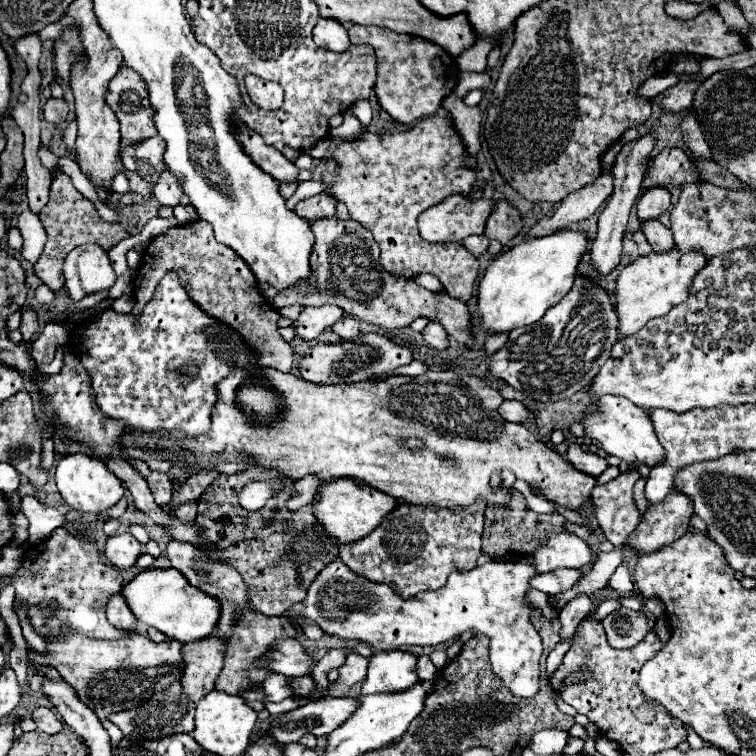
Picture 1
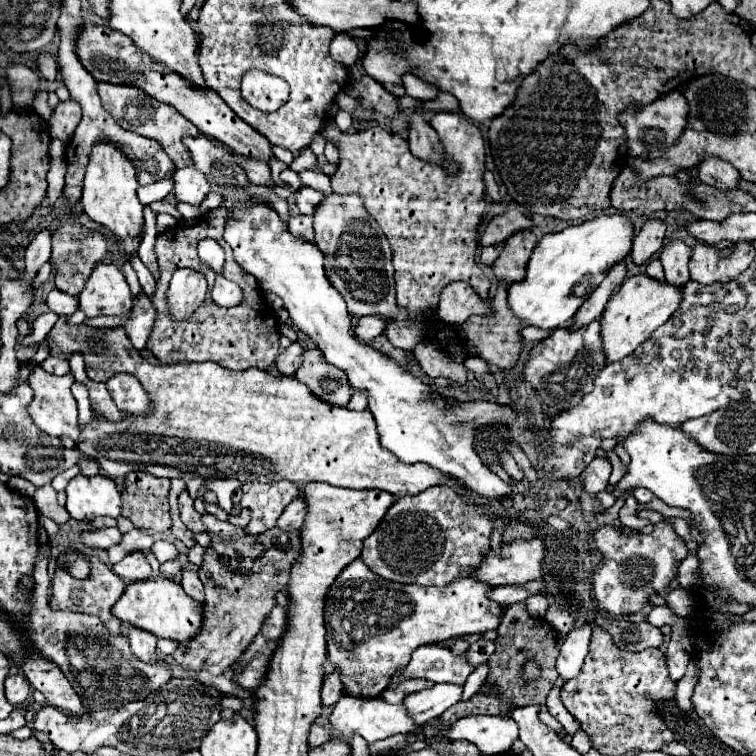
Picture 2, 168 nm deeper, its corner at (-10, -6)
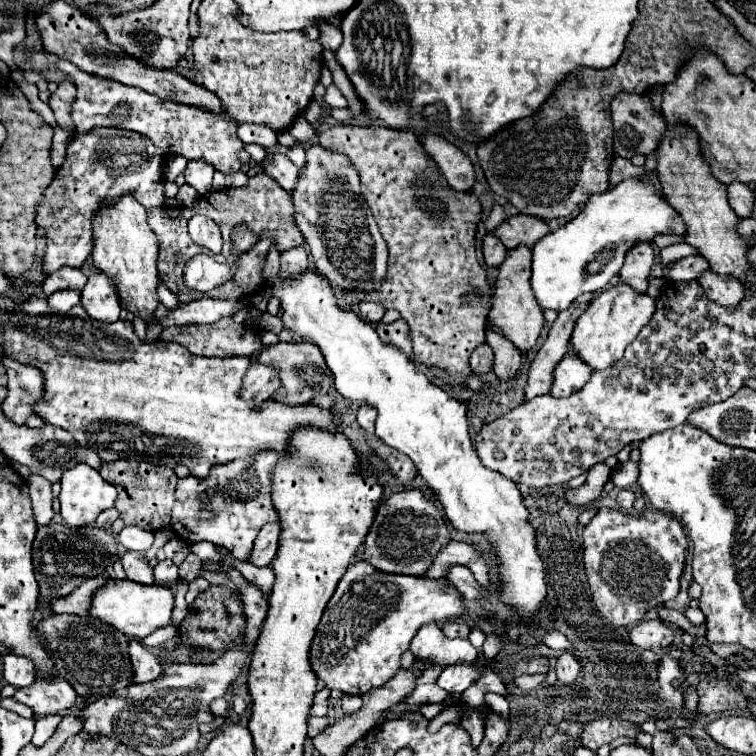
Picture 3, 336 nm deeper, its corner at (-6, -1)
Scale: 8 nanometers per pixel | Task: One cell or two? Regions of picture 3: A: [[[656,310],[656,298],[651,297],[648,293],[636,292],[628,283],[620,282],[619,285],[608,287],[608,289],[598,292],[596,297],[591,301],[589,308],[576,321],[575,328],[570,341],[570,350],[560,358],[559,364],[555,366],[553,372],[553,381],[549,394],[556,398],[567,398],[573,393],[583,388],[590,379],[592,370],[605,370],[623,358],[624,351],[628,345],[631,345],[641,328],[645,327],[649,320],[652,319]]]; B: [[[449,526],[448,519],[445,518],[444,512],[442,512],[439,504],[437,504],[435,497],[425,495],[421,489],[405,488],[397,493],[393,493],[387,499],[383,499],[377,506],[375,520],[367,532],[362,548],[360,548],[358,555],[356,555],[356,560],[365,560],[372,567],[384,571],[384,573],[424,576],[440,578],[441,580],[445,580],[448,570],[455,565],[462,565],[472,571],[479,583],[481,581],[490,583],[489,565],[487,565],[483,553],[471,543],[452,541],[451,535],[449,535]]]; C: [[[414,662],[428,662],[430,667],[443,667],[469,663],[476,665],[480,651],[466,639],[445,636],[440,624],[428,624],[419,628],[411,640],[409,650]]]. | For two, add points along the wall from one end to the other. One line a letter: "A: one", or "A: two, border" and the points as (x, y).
A: two, border (571, 346), (577, 355), (592, 369)
B: two, border (451, 541), (434, 556), (432, 562), (423, 573), (424, 575)
C: one

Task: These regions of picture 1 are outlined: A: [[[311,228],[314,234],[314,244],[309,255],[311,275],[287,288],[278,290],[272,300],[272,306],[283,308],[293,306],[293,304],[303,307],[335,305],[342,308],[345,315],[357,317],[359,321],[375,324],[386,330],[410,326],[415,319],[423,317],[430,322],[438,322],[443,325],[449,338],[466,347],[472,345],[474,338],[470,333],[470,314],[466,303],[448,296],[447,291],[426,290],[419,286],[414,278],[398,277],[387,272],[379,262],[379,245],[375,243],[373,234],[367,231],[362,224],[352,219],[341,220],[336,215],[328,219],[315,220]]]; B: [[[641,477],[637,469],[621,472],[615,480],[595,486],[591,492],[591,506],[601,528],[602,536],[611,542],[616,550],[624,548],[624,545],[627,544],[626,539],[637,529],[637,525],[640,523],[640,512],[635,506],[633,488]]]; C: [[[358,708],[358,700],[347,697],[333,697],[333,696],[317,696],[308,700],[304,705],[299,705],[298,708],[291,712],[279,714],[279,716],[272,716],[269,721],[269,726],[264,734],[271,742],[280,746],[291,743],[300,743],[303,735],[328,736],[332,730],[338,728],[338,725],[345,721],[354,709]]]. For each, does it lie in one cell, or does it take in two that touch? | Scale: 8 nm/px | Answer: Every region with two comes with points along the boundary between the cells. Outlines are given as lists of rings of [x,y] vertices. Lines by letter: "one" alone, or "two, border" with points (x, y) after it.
A: one
B: one
C: one

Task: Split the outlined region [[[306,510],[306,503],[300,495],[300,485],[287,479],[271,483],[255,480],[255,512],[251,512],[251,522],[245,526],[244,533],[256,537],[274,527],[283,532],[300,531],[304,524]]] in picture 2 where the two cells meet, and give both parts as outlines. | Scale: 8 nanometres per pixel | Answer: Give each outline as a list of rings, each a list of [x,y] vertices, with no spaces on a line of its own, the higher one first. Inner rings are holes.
[[[287,479],[271,483],[255,480],[255,512],[251,512],[251,522],[245,526],[244,533],[256,537],[274,528],[286,507],[299,496],[300,485]]]
[[[299,496],[290,502],[290,505],[286,507],[283,514],[279,516],[277,522],[275,523],[276,529],[283,532],[285,531],[300,531],[301,526],[304,524],[305,514],[306,514],[306,503],[303,496]]]

